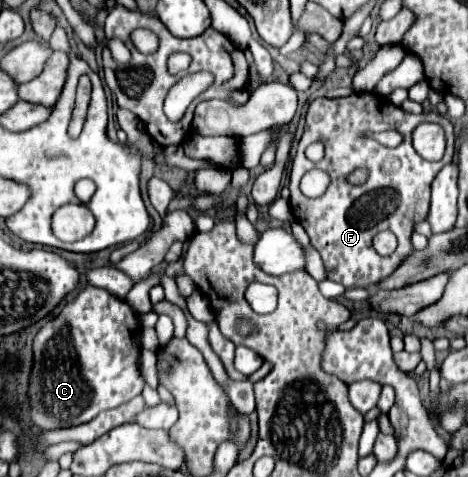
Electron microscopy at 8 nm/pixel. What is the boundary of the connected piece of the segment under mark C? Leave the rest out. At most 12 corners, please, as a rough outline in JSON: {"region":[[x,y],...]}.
{"region":[[86,286],[34,338],[32,420],[68,428],[144,386],[140,320]]}

